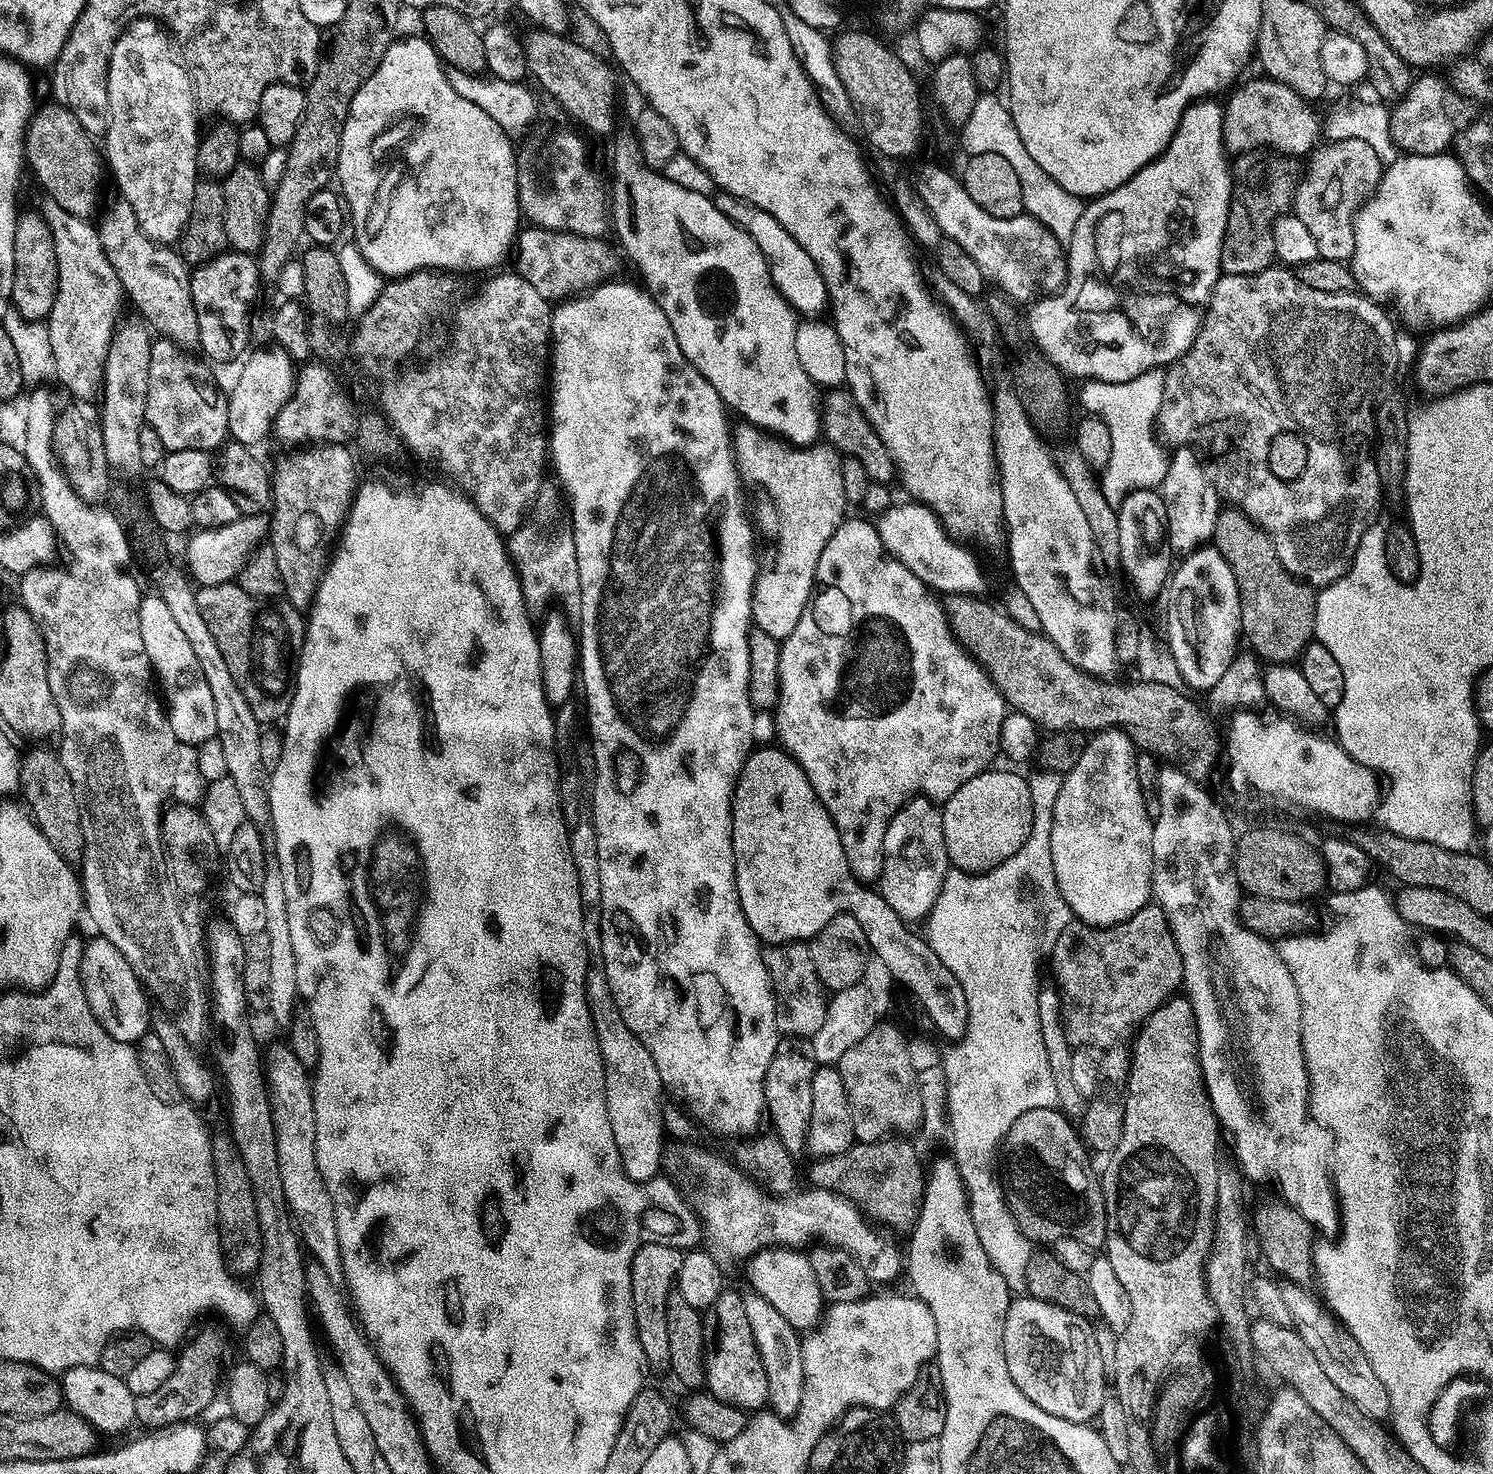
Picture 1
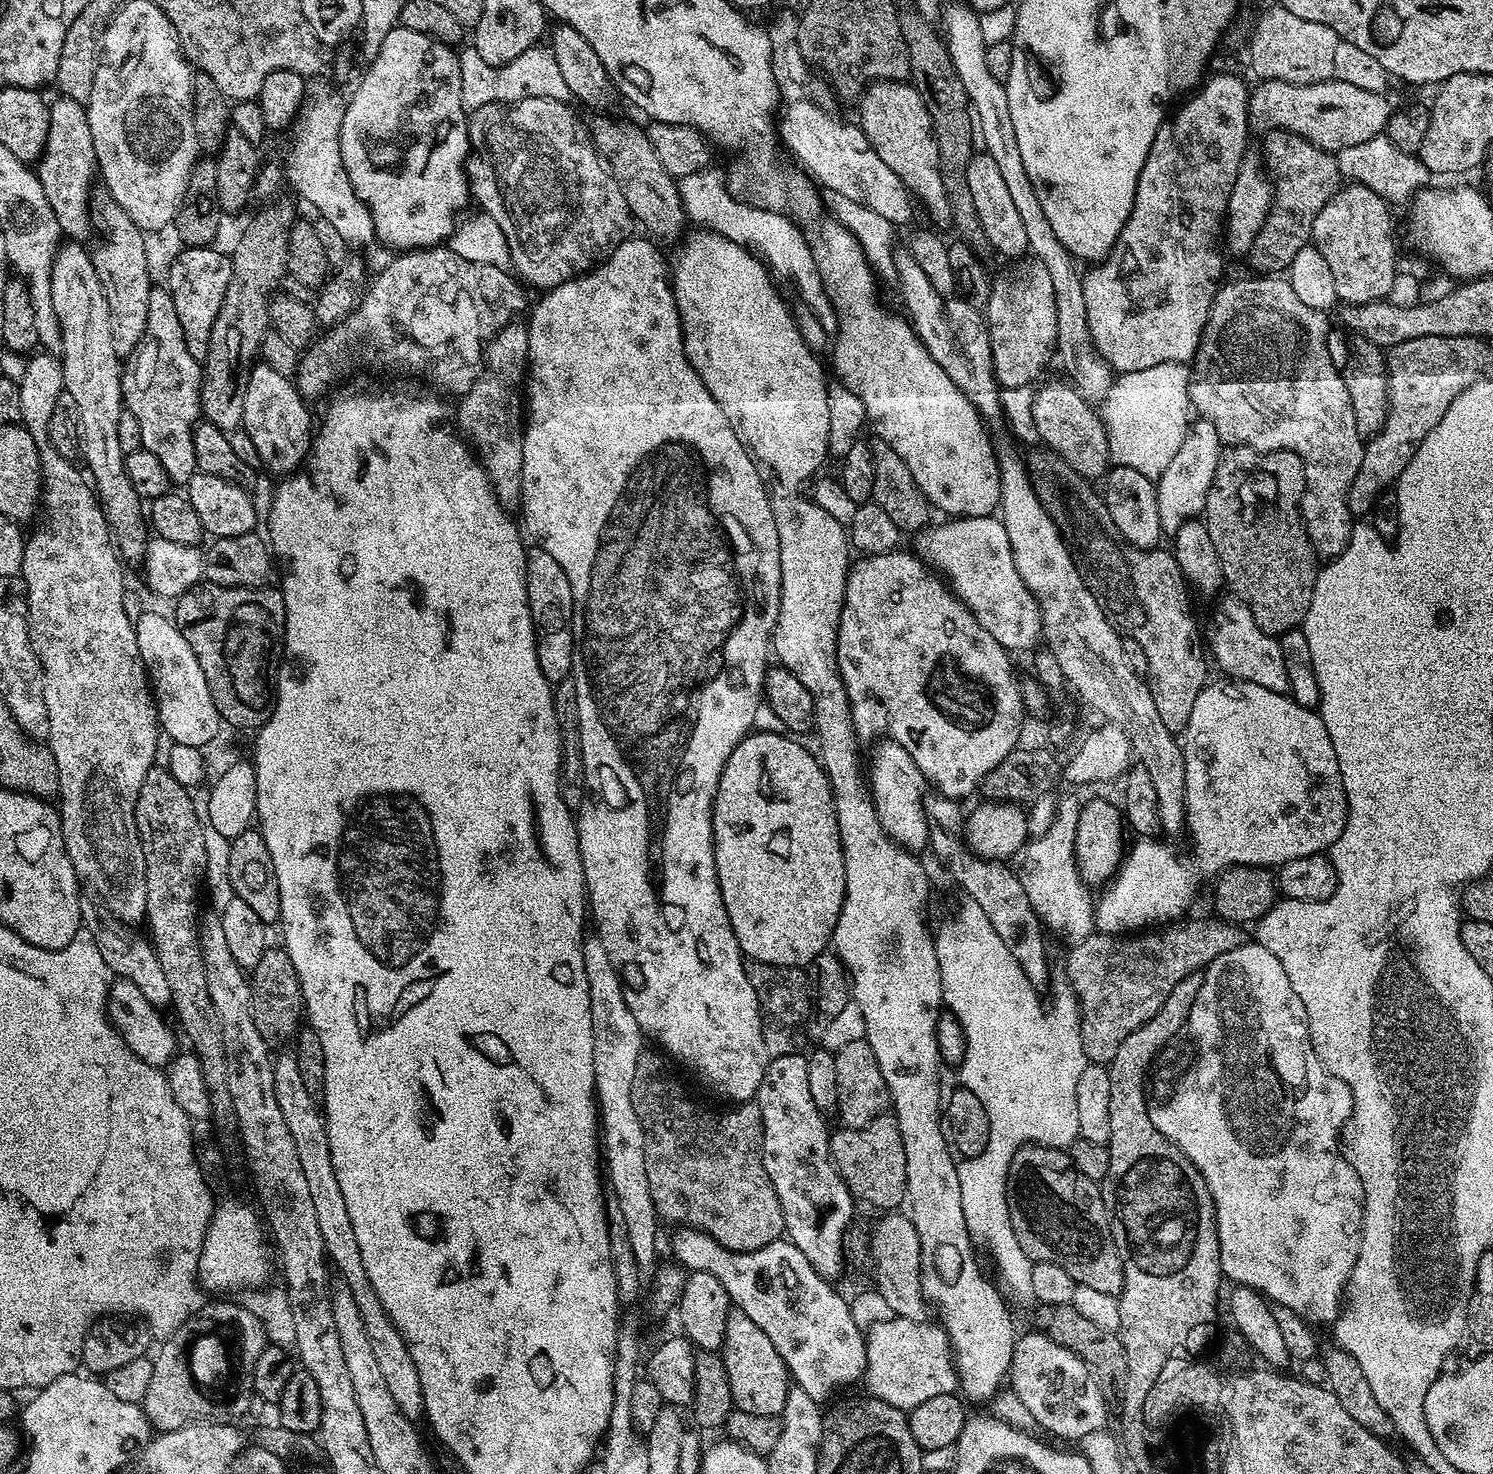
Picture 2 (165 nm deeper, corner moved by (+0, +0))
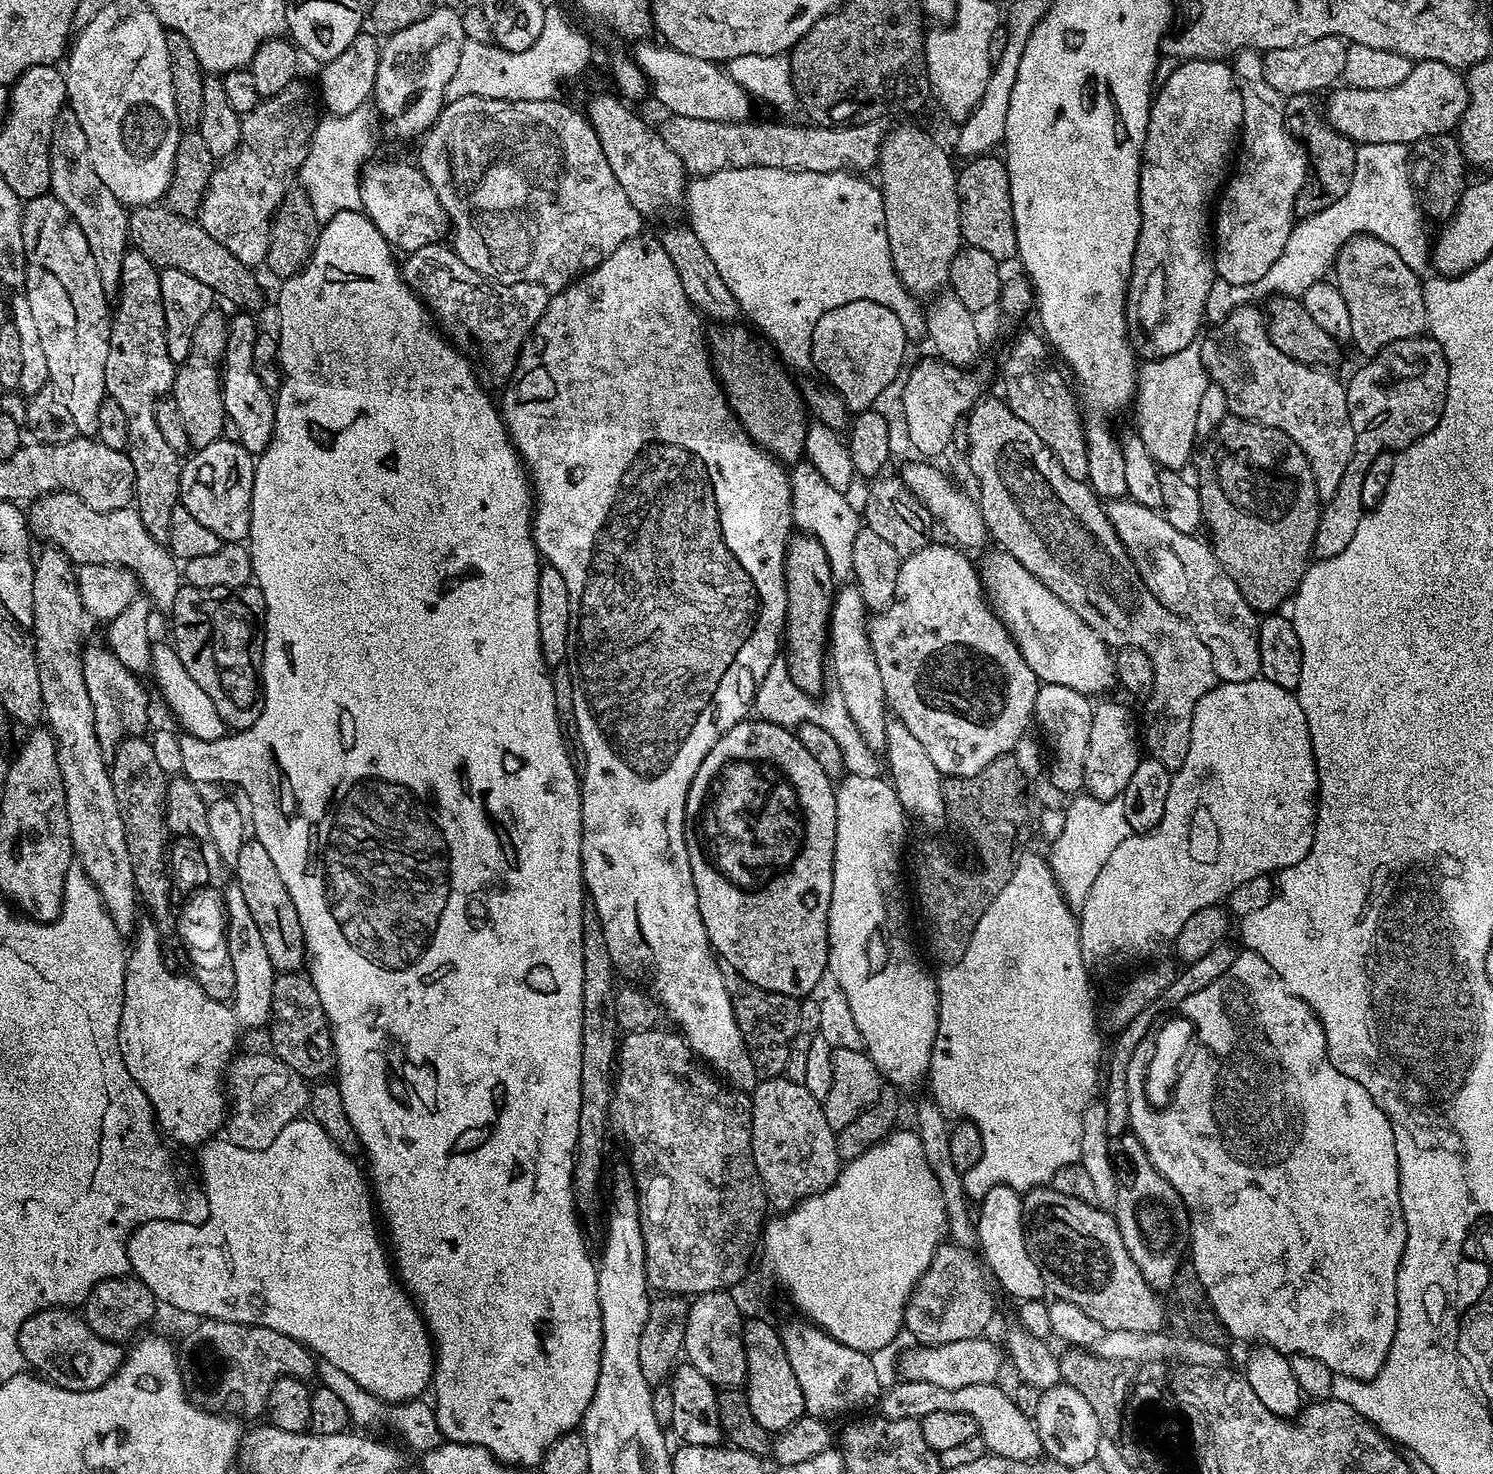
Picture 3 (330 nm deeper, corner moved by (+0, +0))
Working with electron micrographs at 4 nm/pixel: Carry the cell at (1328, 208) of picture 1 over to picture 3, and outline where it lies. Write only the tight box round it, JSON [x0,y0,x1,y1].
[1334,235,1428,358]

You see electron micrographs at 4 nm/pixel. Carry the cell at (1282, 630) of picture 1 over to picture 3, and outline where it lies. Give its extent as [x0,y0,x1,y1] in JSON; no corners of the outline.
[1195,414,1322,613]

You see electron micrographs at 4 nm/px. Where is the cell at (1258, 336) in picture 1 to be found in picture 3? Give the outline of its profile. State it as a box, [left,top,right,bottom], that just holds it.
[1199,304,1354,502]

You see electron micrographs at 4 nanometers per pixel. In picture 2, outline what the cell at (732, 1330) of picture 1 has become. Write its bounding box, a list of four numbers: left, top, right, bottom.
[722,1307,790,1416]

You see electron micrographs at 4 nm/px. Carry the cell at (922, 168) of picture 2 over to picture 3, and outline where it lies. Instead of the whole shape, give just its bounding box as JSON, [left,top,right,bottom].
[878,124,962,298]

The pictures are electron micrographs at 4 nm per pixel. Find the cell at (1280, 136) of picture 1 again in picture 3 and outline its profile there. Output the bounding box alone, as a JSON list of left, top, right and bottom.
[1327,60,1468,146]

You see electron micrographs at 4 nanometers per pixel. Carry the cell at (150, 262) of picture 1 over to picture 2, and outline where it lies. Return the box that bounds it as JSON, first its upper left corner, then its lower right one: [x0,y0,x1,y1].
[34,96,98,242]

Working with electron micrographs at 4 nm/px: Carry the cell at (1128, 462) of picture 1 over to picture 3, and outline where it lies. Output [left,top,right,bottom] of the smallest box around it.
[1134,342,1210,469]

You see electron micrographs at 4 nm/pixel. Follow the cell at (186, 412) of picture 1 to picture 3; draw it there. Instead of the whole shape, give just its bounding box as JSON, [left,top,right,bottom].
[106,250,182,541]

